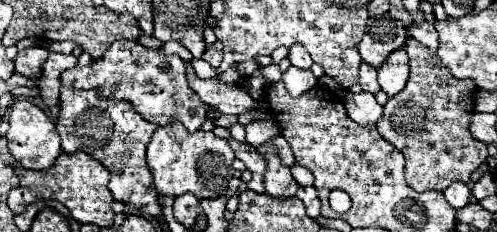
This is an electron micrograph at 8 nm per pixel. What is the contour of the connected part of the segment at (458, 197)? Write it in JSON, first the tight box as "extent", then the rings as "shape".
{"extent":[443,182,471,208],"shape":[[[451,182],[451,186],[443,194],[453,208],[463,208],[471,202],[471,190],[463,182]]]}

